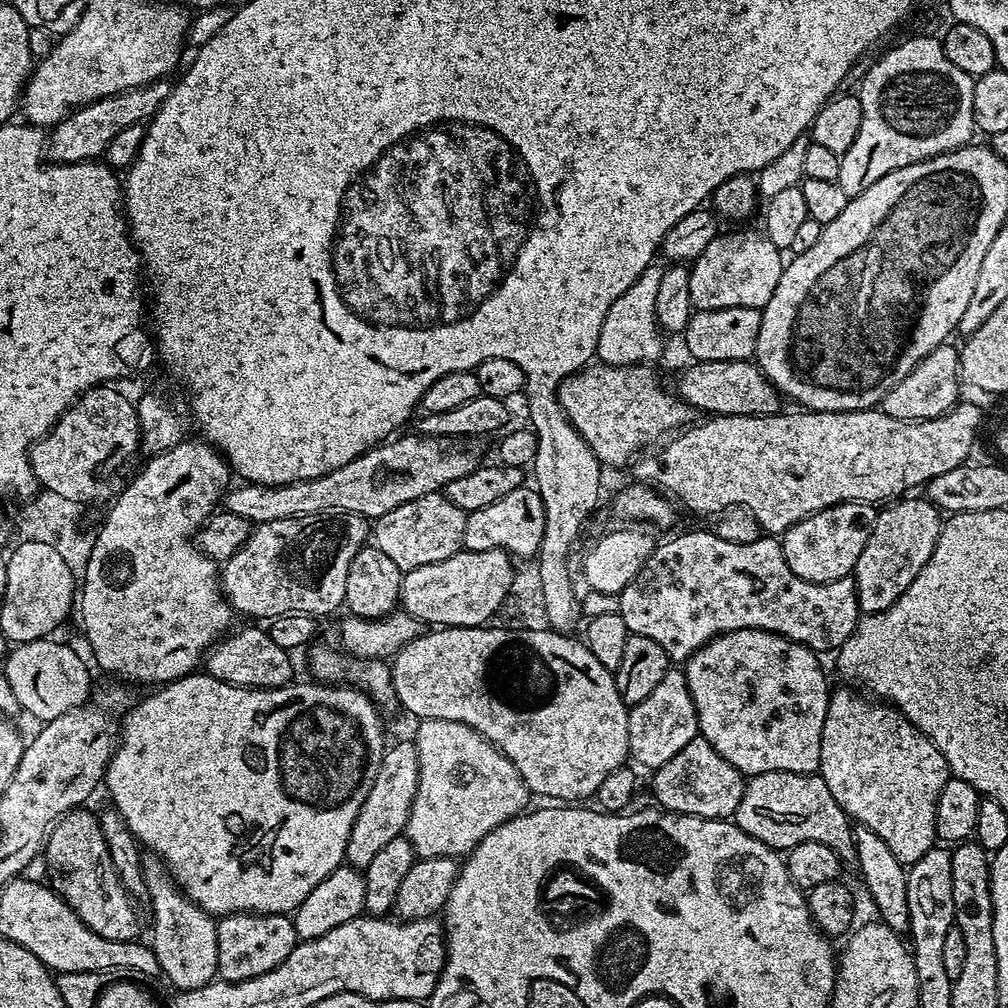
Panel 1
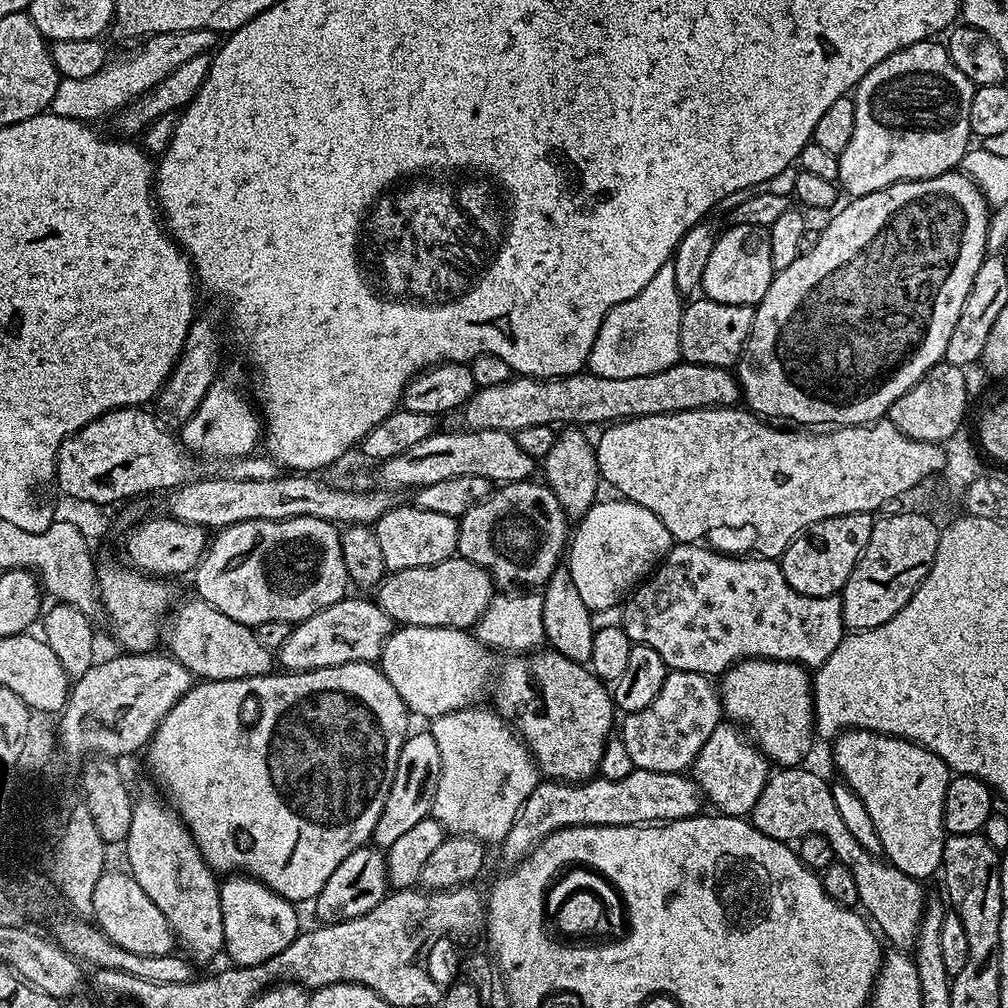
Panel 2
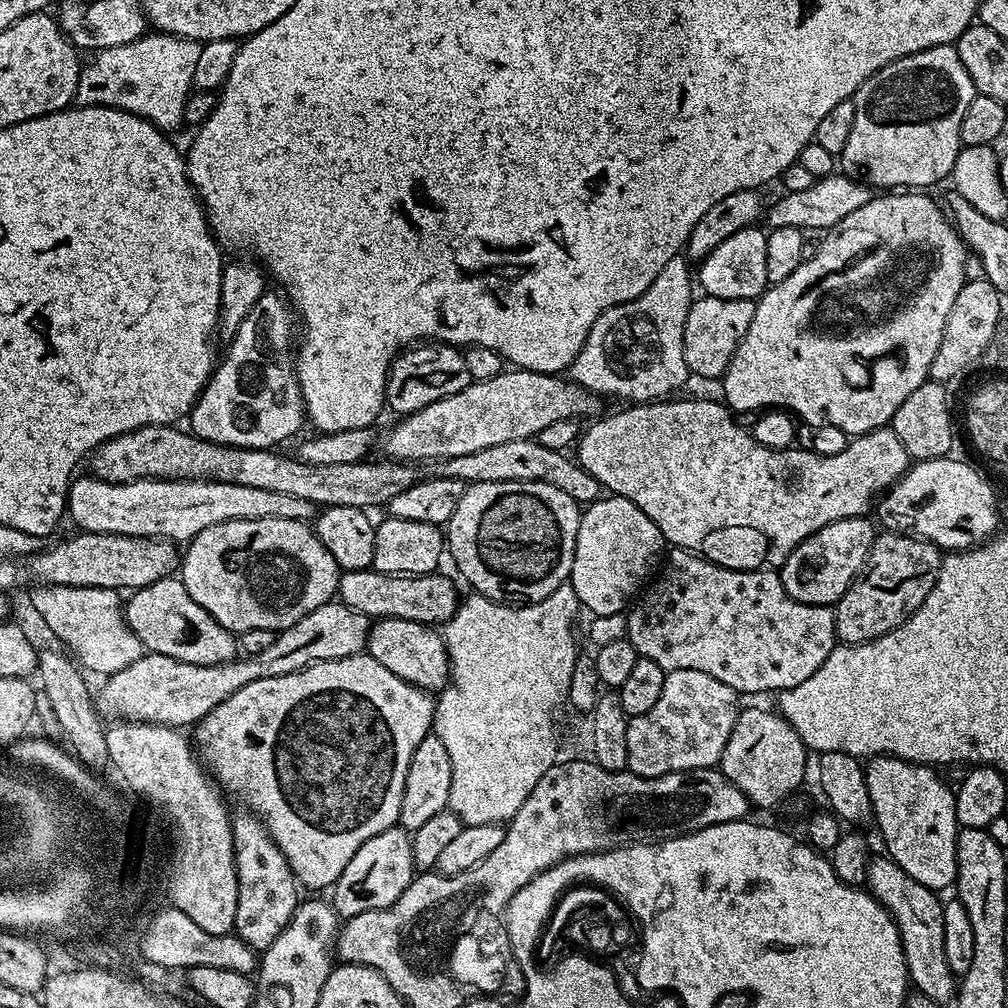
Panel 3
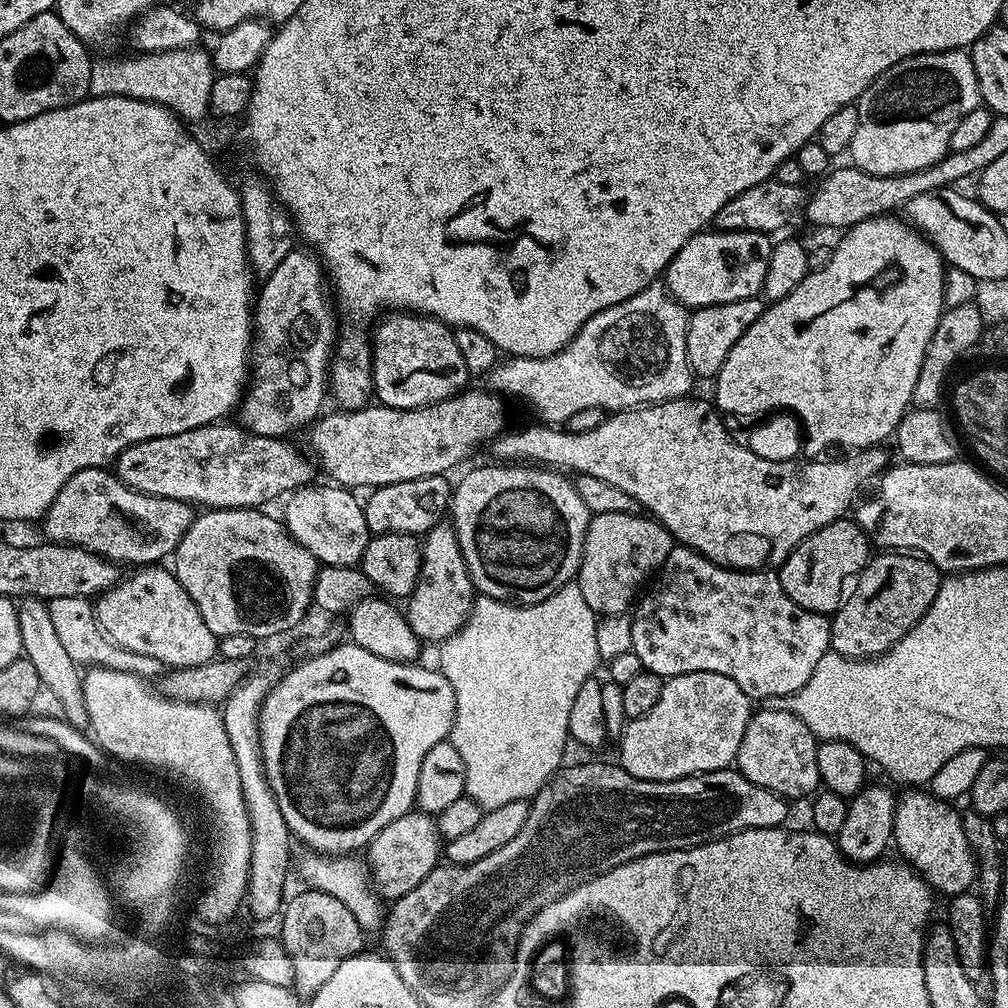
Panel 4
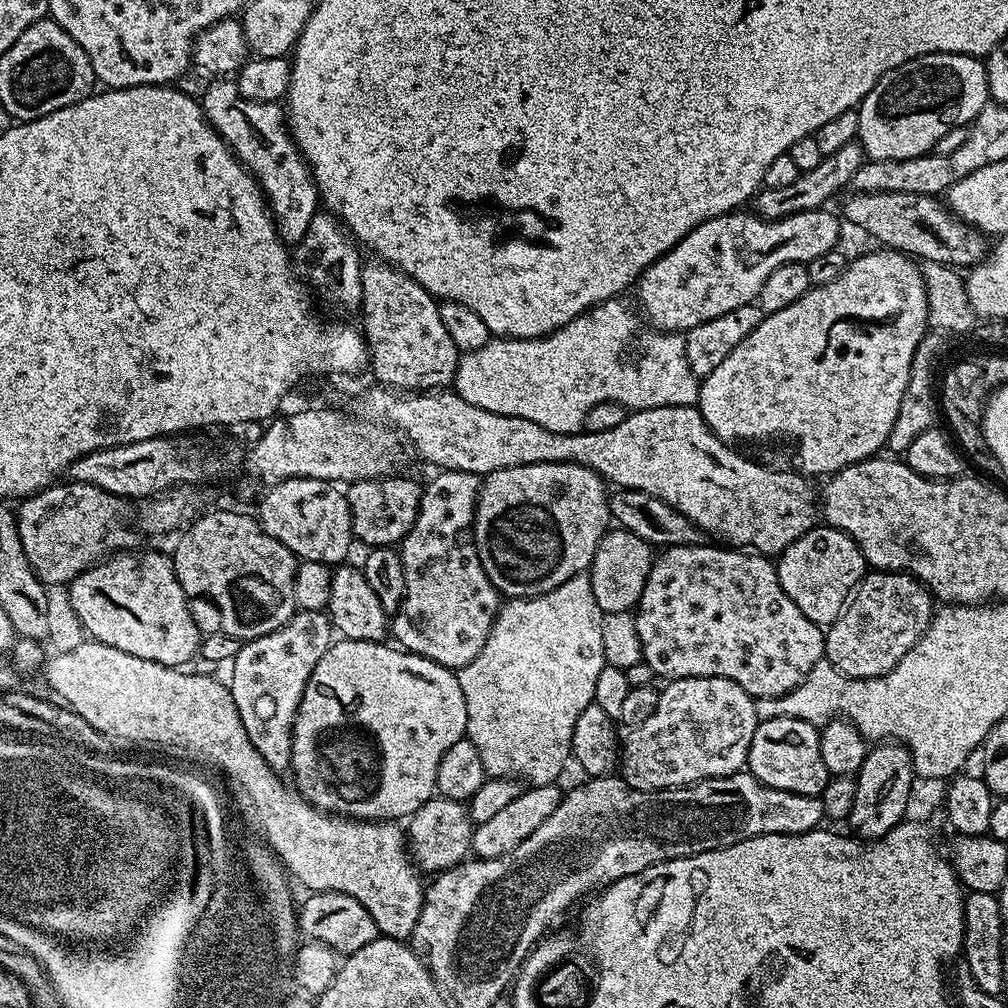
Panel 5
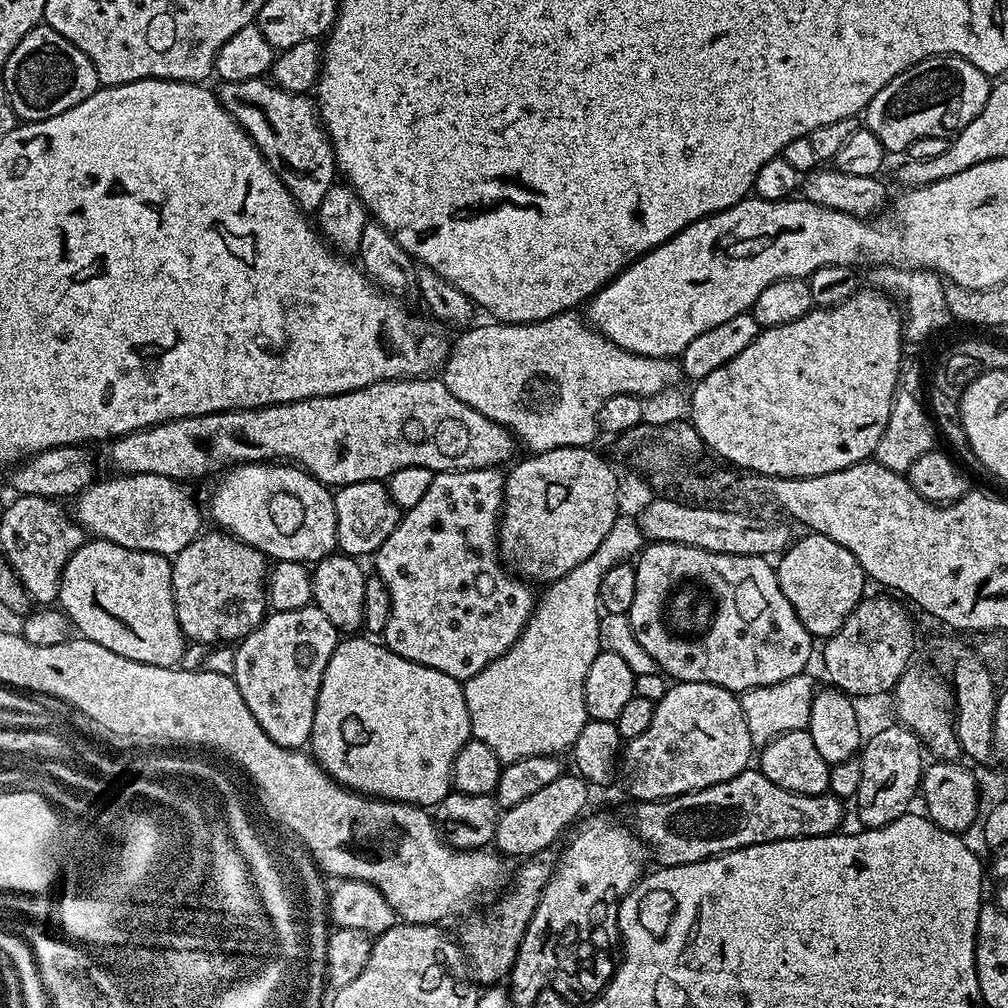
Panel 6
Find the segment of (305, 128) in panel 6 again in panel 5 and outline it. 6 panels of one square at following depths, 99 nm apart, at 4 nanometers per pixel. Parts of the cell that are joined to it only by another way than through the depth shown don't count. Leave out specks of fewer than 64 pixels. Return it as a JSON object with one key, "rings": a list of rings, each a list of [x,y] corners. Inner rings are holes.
{"rings":[[[216,78],[211,82],[213,84],[205,90],[204,96],[199,97],[208,124],[228,143],[237,160],[260,185],[268,210],[276,221],[276,233],[280,239],[288,246],[299,244],[310,226],[310,218],[314,218],[322,201],[311,167],[288,130],[285,109],[276,102],[243,97],[231,79]]]}

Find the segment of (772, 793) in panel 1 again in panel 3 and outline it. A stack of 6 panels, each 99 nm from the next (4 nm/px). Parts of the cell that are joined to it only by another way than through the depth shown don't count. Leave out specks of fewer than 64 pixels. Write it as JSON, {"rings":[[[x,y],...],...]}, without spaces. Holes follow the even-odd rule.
{"rings":[[[887,854],[873,855],[868,862],[867,891],[892,915],[902,938],[902,954],[906,958],[911,987],[919,995],[930,998],[938,1006],[951,1005],[958,991],[958,978],[946,962],[946,949],[942,939],[941,897],[933,889],[914,882]]]}

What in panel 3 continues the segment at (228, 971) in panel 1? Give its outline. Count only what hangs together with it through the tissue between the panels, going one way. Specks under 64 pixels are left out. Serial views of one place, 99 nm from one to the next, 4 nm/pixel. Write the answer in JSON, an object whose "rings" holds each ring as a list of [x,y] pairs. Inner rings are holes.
{"rings":[[[251,810],[233,811],[232,845],[236,855],[236,877],[238,878],[238,908],[236,910],[235,935],[257,950],[271,946],[274,938],[286,930],[290,918],[301,903],[301,889],[290,870],[282,850],[268,837],[264,821]]]}

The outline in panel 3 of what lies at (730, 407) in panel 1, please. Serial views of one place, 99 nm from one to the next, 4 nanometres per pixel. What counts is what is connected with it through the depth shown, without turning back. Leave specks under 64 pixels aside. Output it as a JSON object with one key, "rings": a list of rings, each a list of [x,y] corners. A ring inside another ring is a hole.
{"rings":[[[505,370],[498,373],[494,378],[489,380],[473,380],[471,384],[467,384],[462,390],[458,390],[458,394],[450,394],[446,398],[442,398],[438,402],[430,402],[430,406],[422,406],[422,410],[417,412],[409,412],[400,420],[392,429],[388,432],[388,437],[383,437],[382,448],[384,444],[383,455],[385,457],[398,460],[401,462],[435,462],[437,460],[445,460],[446,458],[458,458],[462,454],[474,454],[474,450],[486,450],[486,446],[498,446],[501,442],[518,442],[519,440],[531,440],[539,437],[539,434],[543,428],[550,426],[553,422],[559,422],[561,418],[570,418],[571,420],[583,421],[584,416],[587,418],[596,418],[601,415],[602,404],[601,397],[596,393],[586,390],[582,385],[577,384],[575,380],[571,378],[565,378],[560,374],[553,374],[551,372],[526,372],[523,370]]]}

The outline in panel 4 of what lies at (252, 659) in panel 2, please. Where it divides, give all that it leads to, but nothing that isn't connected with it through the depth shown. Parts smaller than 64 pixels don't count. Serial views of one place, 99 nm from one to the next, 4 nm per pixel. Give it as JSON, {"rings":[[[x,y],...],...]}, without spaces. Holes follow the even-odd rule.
{"rings":[[[164,566],[141,567],[133,571],[136,572],[133,576],[125,575],[120,583],[100,593],[94,604],[96,621],[99,622],[101,630],[120,648],[158,658],[158,662],[162,662],[169,669],[209,664],[211,660],[217,659],[218,637],[210,630],[210,626],[206,626],[206,622],[202,622],[198,606],[180,585],[175,571],[168,569],[167,572],[160,567]]]}

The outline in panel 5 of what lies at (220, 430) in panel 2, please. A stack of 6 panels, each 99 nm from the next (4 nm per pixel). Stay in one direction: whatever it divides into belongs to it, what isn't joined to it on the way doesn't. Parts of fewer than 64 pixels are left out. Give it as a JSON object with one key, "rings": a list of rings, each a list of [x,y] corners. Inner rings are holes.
{"rings":[[[317,210],[314,218],[310,218],[306,234],[300,239],[300,243],[295,245],[294,268],[309,285],[324,284],[330,303],[356,314],[360,312],[364,289],[359,251],[361,252],[361,249],[352,239],[352,233],[341,224],[339,216],[327,210]]]}

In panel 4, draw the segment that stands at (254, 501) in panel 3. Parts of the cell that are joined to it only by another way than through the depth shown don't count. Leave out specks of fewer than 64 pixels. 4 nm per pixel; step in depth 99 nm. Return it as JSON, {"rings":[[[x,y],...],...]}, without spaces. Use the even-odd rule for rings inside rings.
{"rings":[[[103,467],[78,470],[78,474],[74,474],[74,478],[70,478],[62,490],[58,490],[58,498],[54,498],[50,510],[42,517],[42,525],[48,535],[45,537],[53,544],[72,544],[75,548],[85,548],[121,565],[152,566],[163,561],[160,560],[163,556],[171,557],[175,553],[186,530],[190,530],[193,519],[193,505],[184,500],[142,494],[123,484],[107,467]]]}

